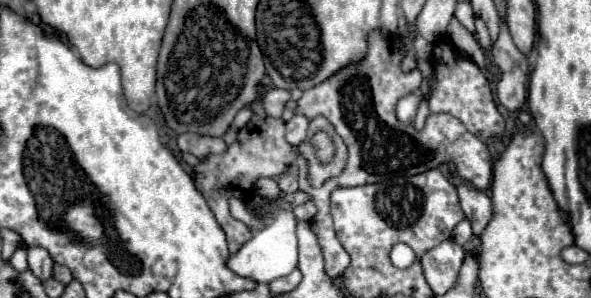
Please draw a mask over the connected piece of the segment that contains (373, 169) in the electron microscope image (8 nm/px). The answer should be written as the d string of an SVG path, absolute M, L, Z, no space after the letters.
M380 29L368 33L368 51L366 57L352 65L342 67L332 77L322 81L320 85L306 89L302 99L298 101L296 113L306 115L308 119L324 115L334 123L340 137L348 145L348 165L344 167L340 177L332 177L324 181L322 187L314 189L306 181L306 161L296 159L298 165L298 183L300 191L304 191L318 207L316 217L312 219L312 229L316 229L316 237L324 251L326 273L334 279L342 275L348 267L348 253L336 239L332 217L330 217L330 191L338 187L356 187L366 183L378 183L390 179L392 175L418 175L428 169L442 167L452 163L460 179L470 181L476 189L488 189L492 181L492 157L484 141L472 135L460 119L450 113L430 113L422 131L416 131L414 125L404 125L396 119L396 103L414 93L420 87L422 73L420 69L402 71L400 63L404 59L402 39L396 35L382 35Z

